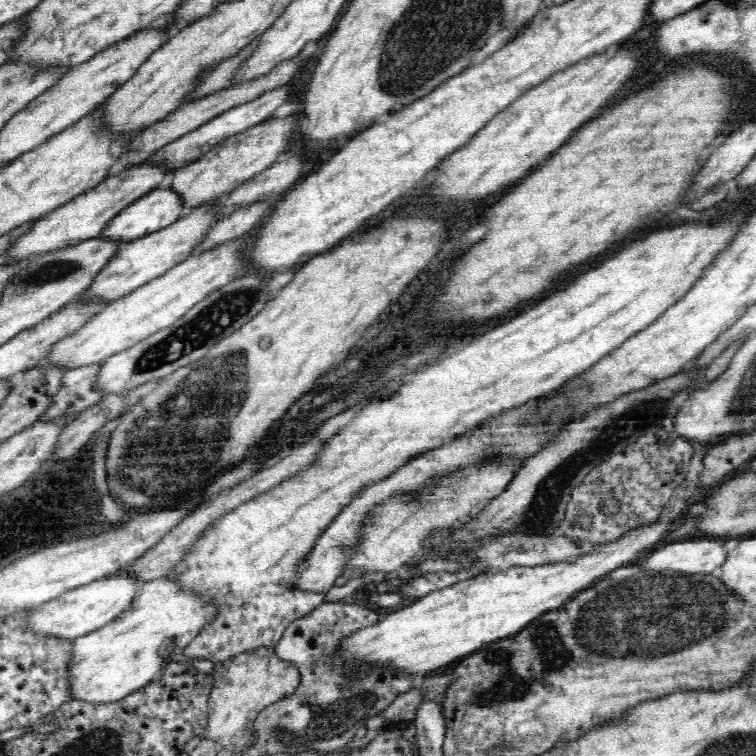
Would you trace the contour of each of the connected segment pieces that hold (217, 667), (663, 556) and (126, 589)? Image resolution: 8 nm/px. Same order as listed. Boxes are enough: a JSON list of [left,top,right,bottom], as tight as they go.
[[205,646,301,752],[643,537,728,574],[27,570,138,641]]

